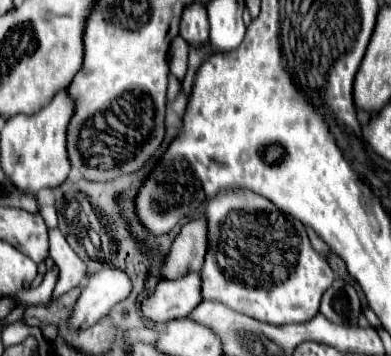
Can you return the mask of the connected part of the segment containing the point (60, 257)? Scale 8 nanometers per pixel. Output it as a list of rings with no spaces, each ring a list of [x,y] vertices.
[[[59,229],[49,231],[49,247],[51,247],[51,259],[59,267],[59,279],[53,291],[53,299],[57,299],[69,289],[79,287],[87,279],[89,271],[87,271],[87,265],[69,247],[65,235]]]

